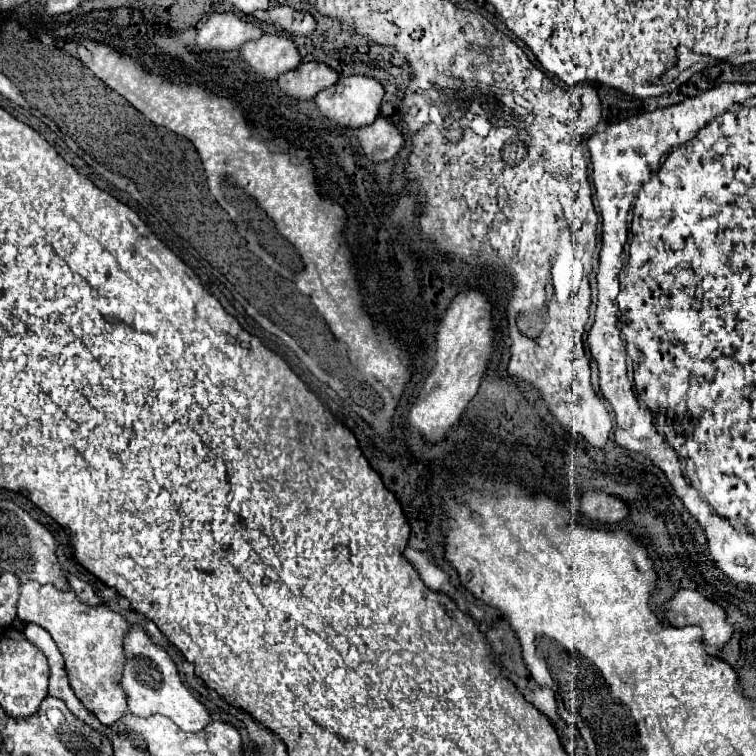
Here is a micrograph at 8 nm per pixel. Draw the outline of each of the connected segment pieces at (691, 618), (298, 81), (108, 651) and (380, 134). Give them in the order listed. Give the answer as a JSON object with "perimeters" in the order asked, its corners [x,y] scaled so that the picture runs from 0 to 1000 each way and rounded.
{"perimeters":[[[[902,779],[876,806],[892,829],[929,829],[931,851],[939,856],[958,856],[968,845],[971,832],[960,819],[960,806],[923,782]]],[[[407,81],[370,99],[368,112],[389,131],[413,131],[421,120],[442,112],[447,104],[450,99],[439,89],[421,81]]],[[[34,769],[26,779],[24,816],[34,824],[48,824],[66,837],[87,874],[87,890],[101,922],[135,959],[151,959],[169,940],[159,898],[167,877],[161,848],[172,835],[172,824],[159,811],[151,811],[138,800],[119,803],[108,798],[95,779],[77,782],[71,774]]],[[[500,155],[487,168],[476,168],[474,187],[492,213],[513,213],[534,194],[534,179],[513,155]]]]}

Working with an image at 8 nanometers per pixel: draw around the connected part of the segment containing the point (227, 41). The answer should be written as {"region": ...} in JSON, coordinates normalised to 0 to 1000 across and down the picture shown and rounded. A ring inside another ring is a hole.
{"region":[[[310,15],[280,17],[270,36],[265,38],[259,57],[265,65],[291,65],[304,67],[320,62],[331,52],[341,52],[347,46],[344,33],[325,28],[320,20]]]}

